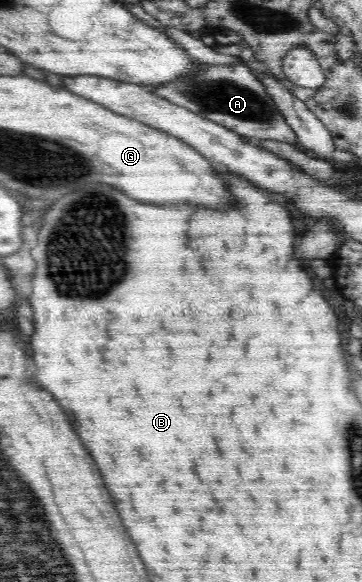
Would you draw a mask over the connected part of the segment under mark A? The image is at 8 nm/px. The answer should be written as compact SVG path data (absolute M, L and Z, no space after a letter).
M199 64L194 71L196 77L176 81L166 87L150 89L158 96L182 106L192 113L212 120L251 140L272 139L284 143L295 143L296 134L278 111L265 87L255 78L250 66L210 66Z

